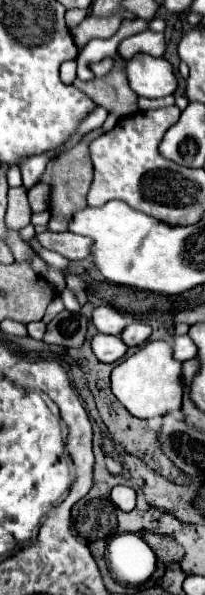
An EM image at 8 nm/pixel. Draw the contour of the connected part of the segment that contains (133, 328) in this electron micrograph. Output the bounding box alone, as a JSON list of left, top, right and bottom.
[119,323,151,347]

